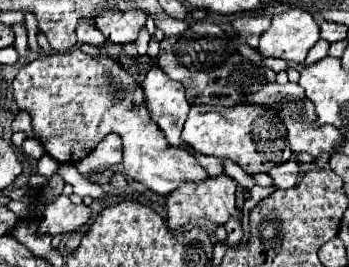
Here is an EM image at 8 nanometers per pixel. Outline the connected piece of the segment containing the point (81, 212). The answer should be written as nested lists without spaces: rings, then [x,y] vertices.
[[[59,196],[57,200],[45,204],[43,216],[39,218],[37,236],[57,236],[71,234],[83,228],[91,218],[91,210],[85,204],[73,204],[67,196]]]

